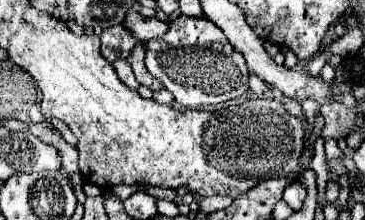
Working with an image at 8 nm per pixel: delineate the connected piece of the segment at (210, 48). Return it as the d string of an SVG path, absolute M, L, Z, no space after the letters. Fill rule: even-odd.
M178 16L172 20L170 30L148 42L140 42L146 48L146 68L156 76L166 90L174 94L174 100L186 108L202 108L218 102L228 102L242 96L248 90L248 68L244 56L232 48L224 32L206 22L204 18Z

